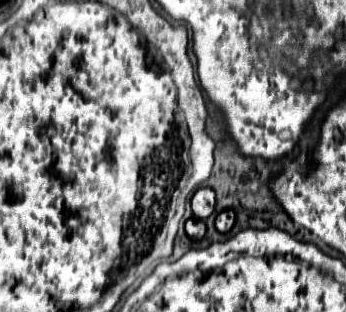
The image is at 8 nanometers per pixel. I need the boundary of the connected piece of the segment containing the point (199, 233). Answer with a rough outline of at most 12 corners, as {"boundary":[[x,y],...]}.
{"boundary":[[196,217],[186,221],[190,239],[202,239],[206,233],[204,221]]}

